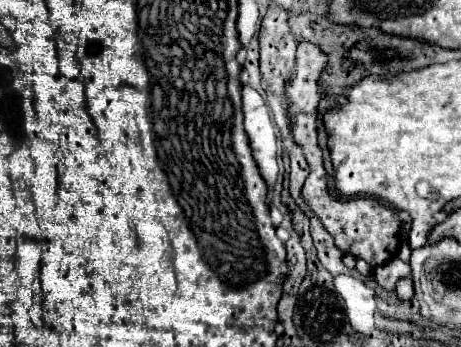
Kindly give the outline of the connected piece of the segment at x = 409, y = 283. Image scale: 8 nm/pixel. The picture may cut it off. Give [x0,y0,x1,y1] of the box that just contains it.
[397,276,413,300]

